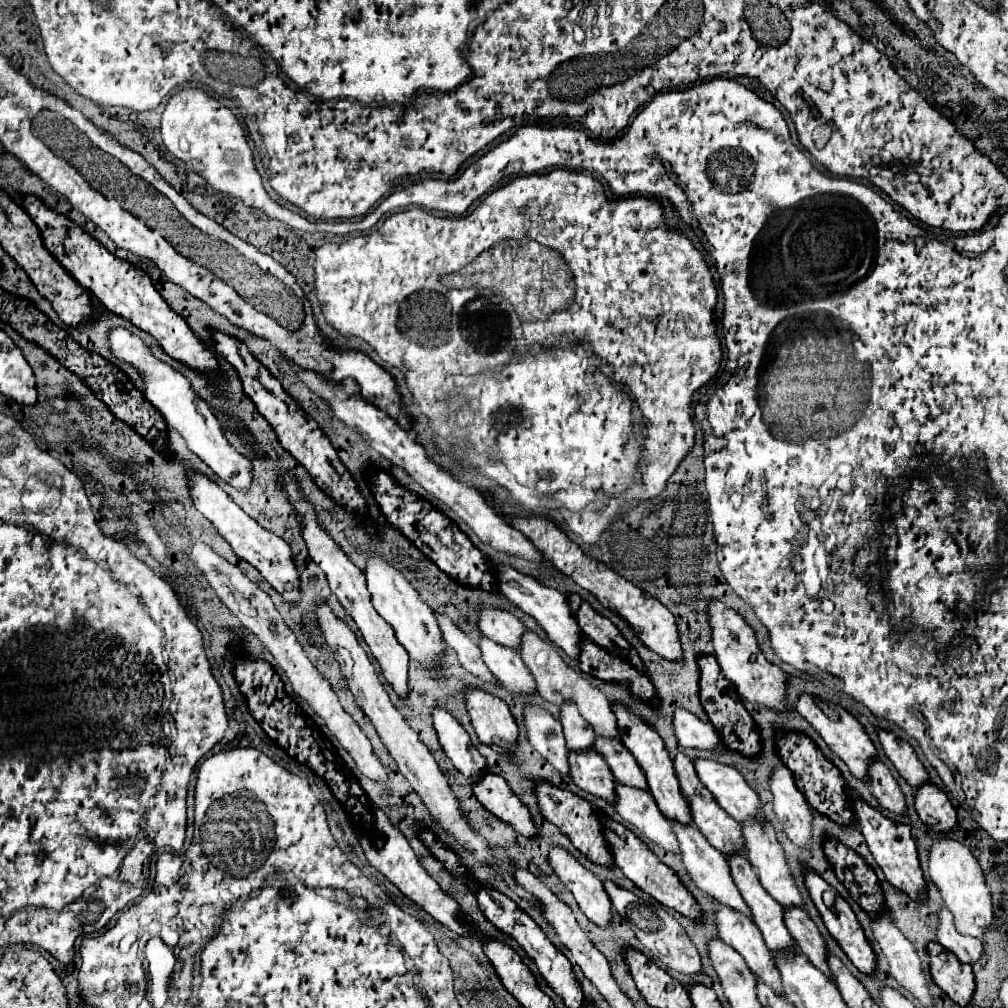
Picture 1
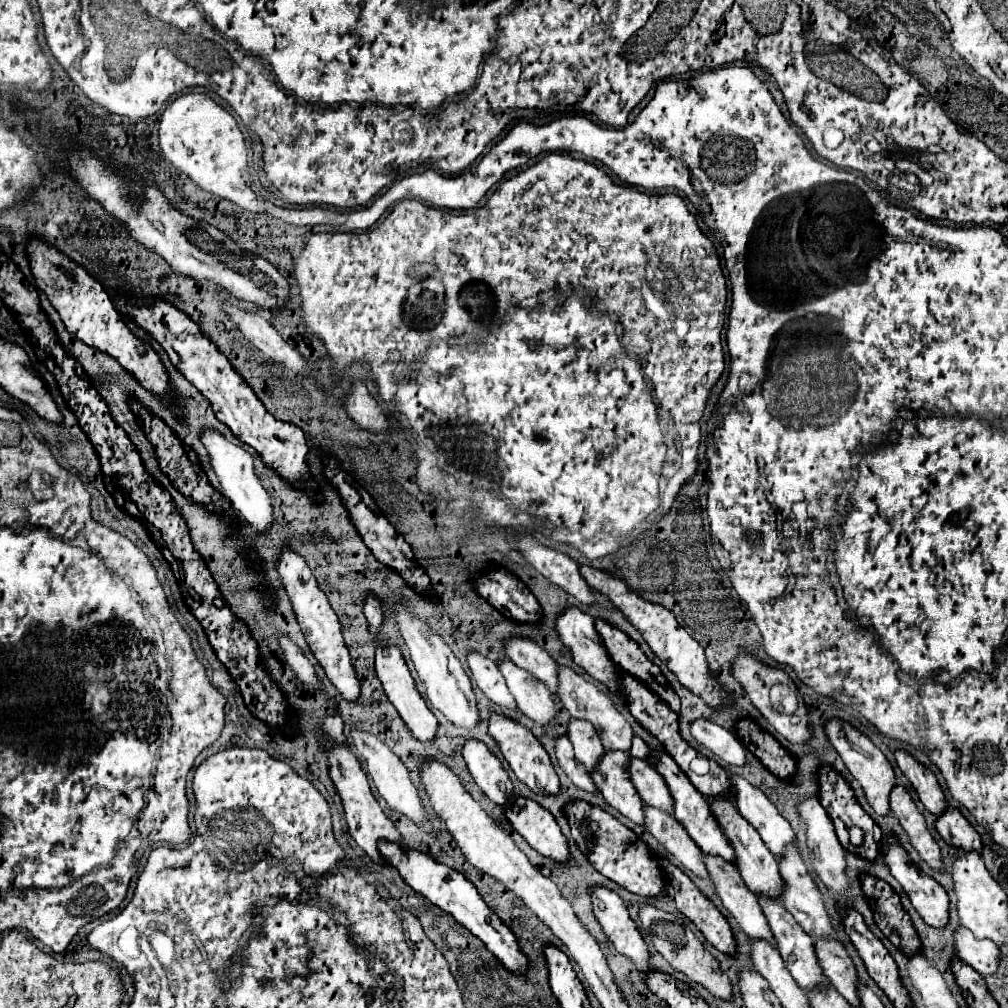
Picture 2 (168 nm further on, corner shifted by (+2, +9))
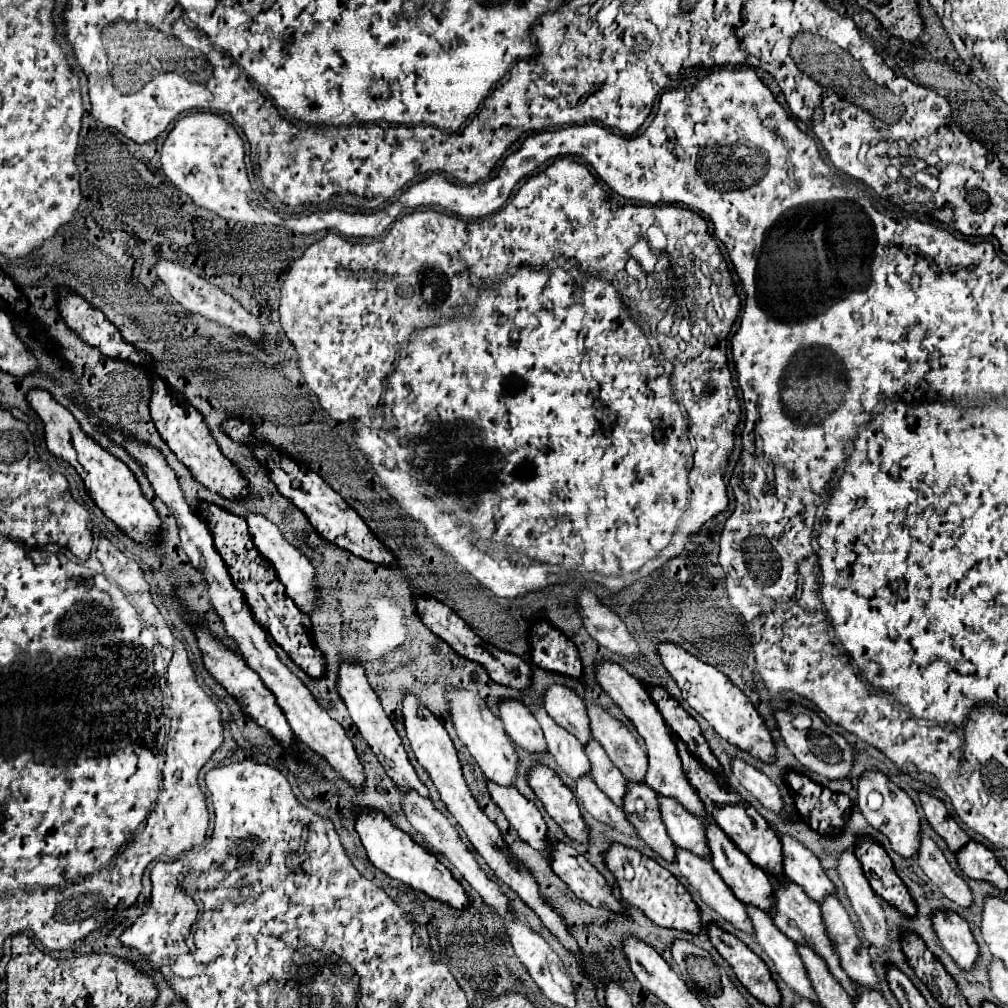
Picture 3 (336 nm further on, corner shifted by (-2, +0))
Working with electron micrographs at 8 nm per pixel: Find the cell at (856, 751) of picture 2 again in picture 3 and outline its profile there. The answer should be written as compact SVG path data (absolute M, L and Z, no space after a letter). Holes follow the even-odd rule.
M866 772L860 782L858 782L858 808L864 814L864 818L868 820L868 824L872 828L876 828L878 832L882 832L888 840L890 846L896 854L904 856L904 858L916 858L918 856L918 848L920 848L920 818L916 812L914 802L910 800L910 796L900 790L898 786L894 786L888 776L880 774L880 772ZM872 792L882 794L882 806L880 808L870 808L868 806L868 796Z

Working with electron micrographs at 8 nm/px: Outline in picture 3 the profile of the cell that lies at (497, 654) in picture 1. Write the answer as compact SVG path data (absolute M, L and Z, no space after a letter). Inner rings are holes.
M534 708L532 710L536 720L540 722L546 742L548 742L548 752L554 756L556 764L572 778L578 780L582 776L590 774L590 760L584 754L584 746L572 736L570 732L564 732L564 728L556 726L556 722L544 712L544 708Z

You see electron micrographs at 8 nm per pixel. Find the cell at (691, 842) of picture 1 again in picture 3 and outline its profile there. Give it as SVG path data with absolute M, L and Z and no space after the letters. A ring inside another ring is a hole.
M748 908L748 916L754 926L754 938L764 948L764 952L772 958L780 978L804 1000L810 1000L814 1004L818 1002L818 996L812 988L812 982L808 978L808 972L804 968L804 962L798 954L798 948L788 936L778 932L778 928L772 924L770 916L764 916L760 908Z

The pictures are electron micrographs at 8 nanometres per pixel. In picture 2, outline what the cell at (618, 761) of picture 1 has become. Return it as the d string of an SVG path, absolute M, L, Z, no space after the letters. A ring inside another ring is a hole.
M634 759L628 763L628 773L632 779L632 785L636 787L638 795L646 805L658 807L666 813L672 813L672 797L668 795L668 787L662 779L662 775L644 759Z

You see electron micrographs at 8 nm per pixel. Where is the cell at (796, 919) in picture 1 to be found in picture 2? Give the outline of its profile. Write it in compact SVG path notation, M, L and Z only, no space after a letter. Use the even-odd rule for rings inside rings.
M834 937L816 939L814 949L816 949L816 957L820 961L820 967L822 967L824 975L828 977L828 981L832 983L832 987L836 987L836 991L844 999L848 999L848 1003L858 1007L858 1003L860 1003L858 995L856 995L858 975L852 965L852 959L848 957L842 943L836 941Z

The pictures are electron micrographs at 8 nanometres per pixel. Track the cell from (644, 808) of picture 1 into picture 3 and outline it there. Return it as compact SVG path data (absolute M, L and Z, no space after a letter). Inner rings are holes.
M678 848L676 864L678 864L682 876L690 882L690 886L694 886L698 890L700 898L712 910L716 910L734 928L738 928L750 936L754 934L746 906L740 904L740 900L736 900L734 892L726 886L726 882L714 870L712 862L700 860L700 856L692 856L692 852L684 852Z

